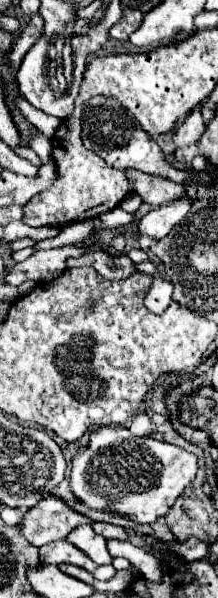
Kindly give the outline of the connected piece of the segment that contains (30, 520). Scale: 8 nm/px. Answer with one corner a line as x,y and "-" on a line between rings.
48,496
26,512
18,530
32,546
44,546
54,540
64,540
82,524
92,524
92,520
70,510
60,498

